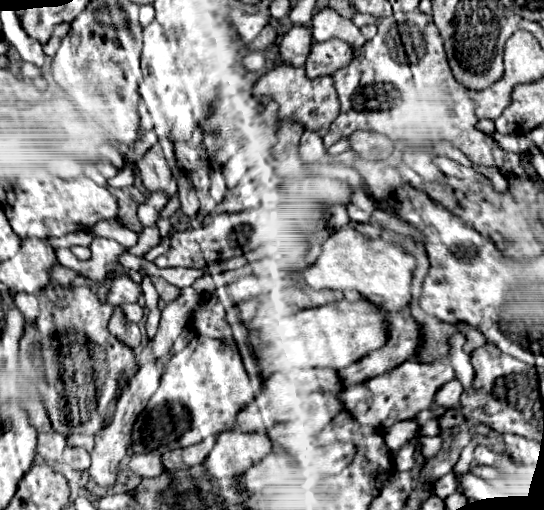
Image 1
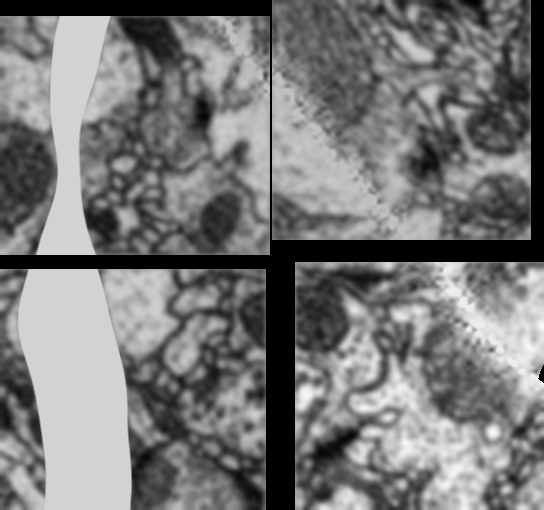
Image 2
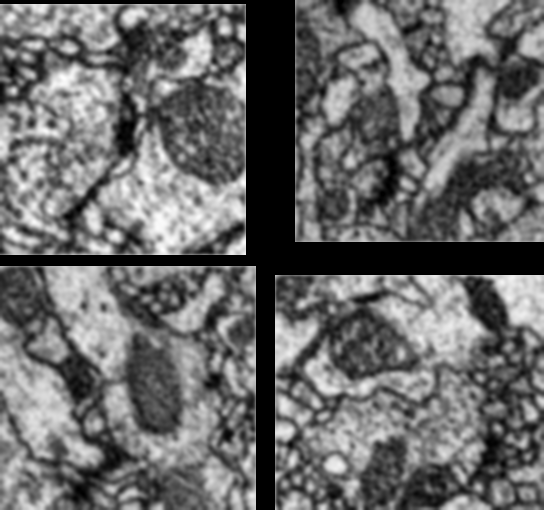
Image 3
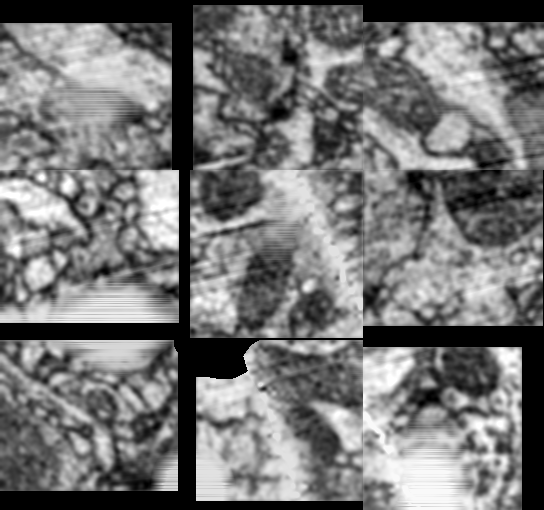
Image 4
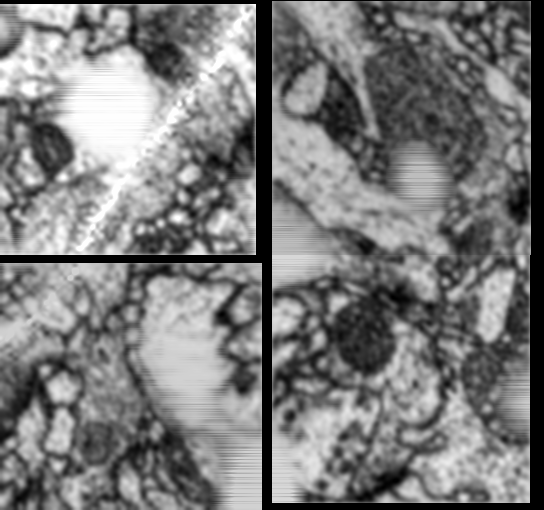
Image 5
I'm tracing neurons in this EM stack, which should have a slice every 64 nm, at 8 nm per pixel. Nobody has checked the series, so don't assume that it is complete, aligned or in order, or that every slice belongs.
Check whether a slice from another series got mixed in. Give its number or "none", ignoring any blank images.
1

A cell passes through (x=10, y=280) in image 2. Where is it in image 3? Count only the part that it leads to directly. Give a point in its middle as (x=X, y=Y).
(x=431, y=16)

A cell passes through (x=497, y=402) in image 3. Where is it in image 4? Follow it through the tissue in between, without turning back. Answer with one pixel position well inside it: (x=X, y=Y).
(x=347, y=204)

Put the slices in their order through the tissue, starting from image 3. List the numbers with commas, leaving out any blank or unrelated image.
3, 4, 5, 2

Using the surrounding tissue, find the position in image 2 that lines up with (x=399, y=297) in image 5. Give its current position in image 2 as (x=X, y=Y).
(x=355, y=283)

